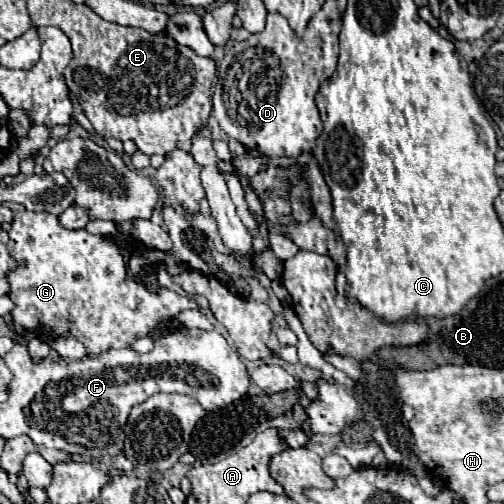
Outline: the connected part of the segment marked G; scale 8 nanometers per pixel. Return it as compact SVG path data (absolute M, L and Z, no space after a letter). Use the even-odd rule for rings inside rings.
M17 211L9 231L9 251L17 261L17 267L9 275L9 297L15 303L15 309L11 313L13 321L29 331L51 327L59 337L75 337L87 347L89 355L97 355L111 347L129 347L133 339L149 335L149 331L153 331L159 321L171 319L183 309L197 309L197 303L189 297L171 293L167 289L159 289L155 293L149 291L135 277L129 277L123 253L113 241L101 235L89 235L85 229L63 229L57 217L51 213Z

